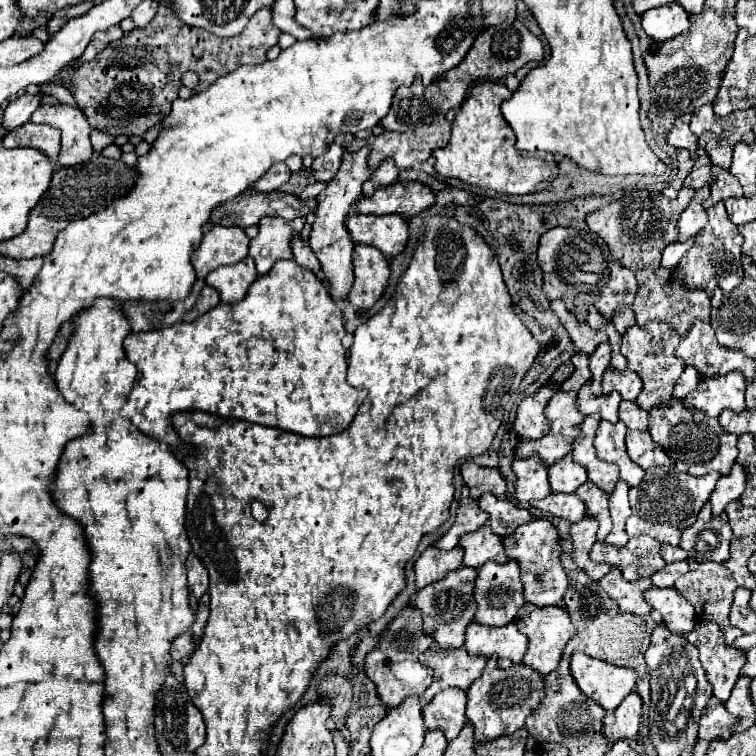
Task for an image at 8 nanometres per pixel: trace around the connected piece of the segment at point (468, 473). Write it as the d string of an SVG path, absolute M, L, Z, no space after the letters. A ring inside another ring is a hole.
M474 462L462 464L462 478L470 488L470 496L478 500L484 492L492 492L494 496L502 498L506 494L506 482L498 468L484 468Z

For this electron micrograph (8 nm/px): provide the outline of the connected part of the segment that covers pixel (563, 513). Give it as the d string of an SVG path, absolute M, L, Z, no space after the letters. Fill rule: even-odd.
M550 494L550 496L546 496L542 500L534 500L530 504L550 516L564 518L570 522L578 522L586 514L586 504L576 494Z

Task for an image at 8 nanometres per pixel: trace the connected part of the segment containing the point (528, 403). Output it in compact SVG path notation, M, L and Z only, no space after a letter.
M562 364L554 376L530 398L524 398L518 406L514 432L522 440L536 440L542 438L550 430L550 422L544 416L544 408L548 406L548 400L560 390L560 382L564 382L574 372L572 364Z

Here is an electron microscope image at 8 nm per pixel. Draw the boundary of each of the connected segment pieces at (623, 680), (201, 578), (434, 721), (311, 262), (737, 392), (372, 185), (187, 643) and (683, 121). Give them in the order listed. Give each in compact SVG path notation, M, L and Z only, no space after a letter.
M574 652L570 662L572 676L580 690L596 700L604 710L616 710L620 702L634 690L638 672L626 666L614 666L604 660Z
M194 552L188 554L188 586L196 598L208 590L208 570Z
M460 688L442 690L424 706L424 722L428 730L444 730L446 740L454 740L466 724L466 696Z
M300 236L294 238L292 252L294 252L294 260L296 260L300 266L308 268L310 272L318 272L318 270L320 270L320 262L318 262L318 258L316 258L314 252L310 250L310 246L308 246L306 242L302 242Z
M732 370L724 376L710 376L706 380L702 378L696 390L688 394L684 400L686 406L696 406L698 410L704 410L710 416L720 416L724 408L732 408L732 410L746 408L744 388L746 388L746 380L742 372Z
M384 160L376 170L374 174L366 180L366 186L364 186L364 194L366 196L372 196L376 192L376 188L382 188L382 186L390 186L398 180L398 168L394 164L394 160Z
M186 632L186 634L182 634L182 636L176 638L174 648L172 648L172 658L174 658L174 660L182 660L182 658L186 658L192 650L194 650L194 638L192 638L190 632Z
M692 114L680 116L680 118L674 122L674 128L670 130L670 134L668 134L666 140L668 140L670 146L674 146L674 148L686 148L690 154L694 154L696 148L698 148L698 138L696 138L696 134L692 134L690 128L688 128L690 118L692 118Z

